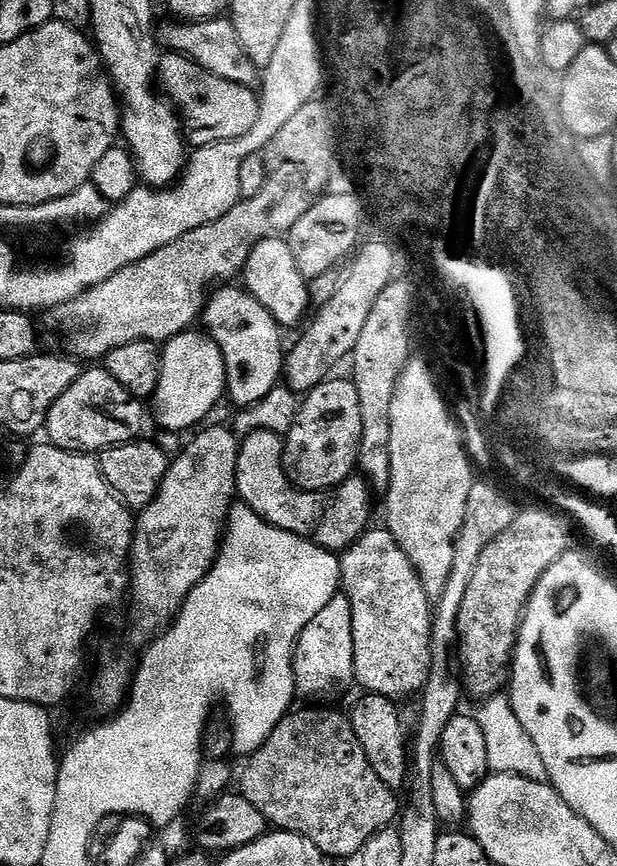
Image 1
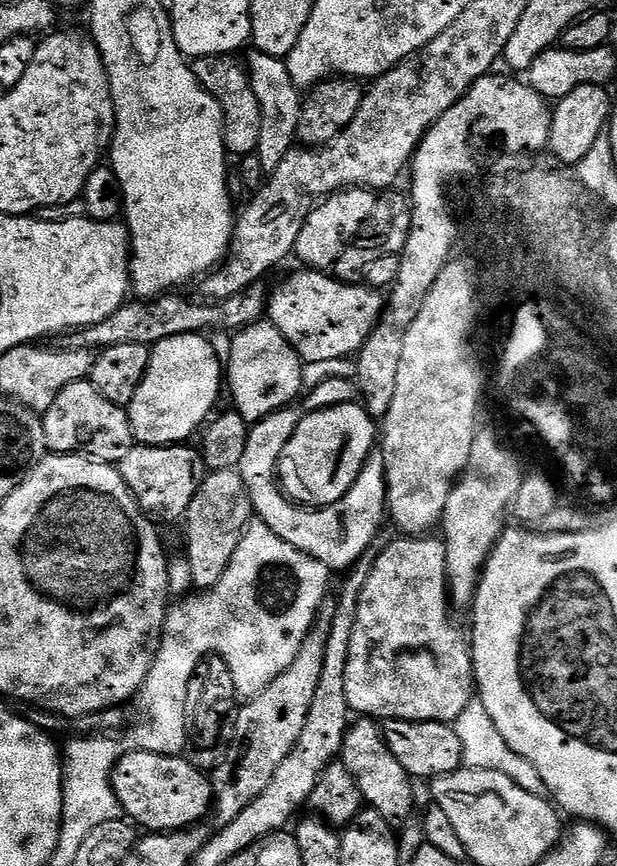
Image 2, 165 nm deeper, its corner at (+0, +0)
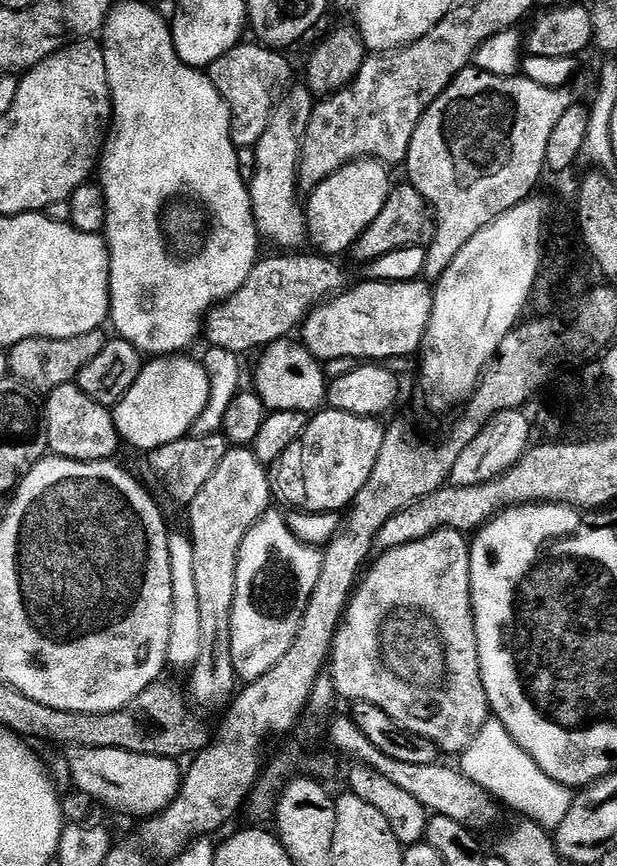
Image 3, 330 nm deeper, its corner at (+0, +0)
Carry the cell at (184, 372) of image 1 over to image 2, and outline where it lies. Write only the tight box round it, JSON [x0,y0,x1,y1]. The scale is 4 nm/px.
[126,334,222,444]

